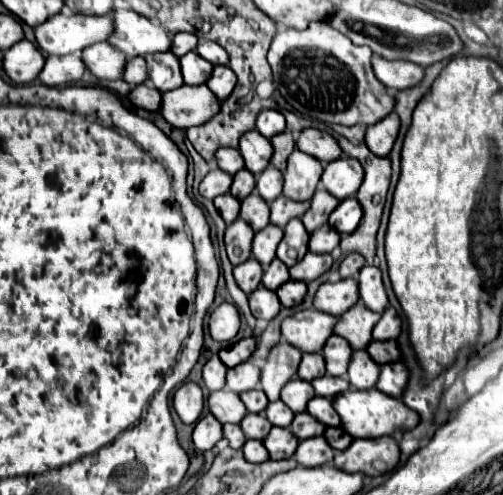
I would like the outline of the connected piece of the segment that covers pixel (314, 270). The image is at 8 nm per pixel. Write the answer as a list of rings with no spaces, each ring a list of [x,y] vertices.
[[[307,253],[299,263],[295,263],[289,273],[291,273],[291,279],[297,279],[297,281],[313,281],[317,279],[319,275],[327,273],[333,265],[333,259],[331,255],[317,255],[317,253]]]

